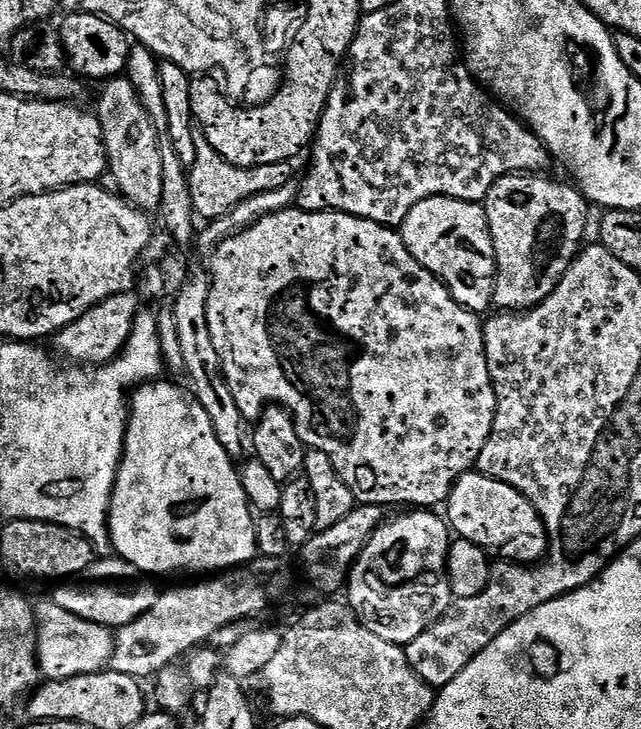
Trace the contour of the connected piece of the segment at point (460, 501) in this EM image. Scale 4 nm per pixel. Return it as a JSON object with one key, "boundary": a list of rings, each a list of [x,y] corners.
{"boundary":[[[478,470],[463,472],[448,495],[447,508],[447,523],[459,539],[474,542],[489,554],[497,552],[500,560],[533,565],[549,555],[550,533],[544,519],[517,488],[506,482],[484,476]]]}

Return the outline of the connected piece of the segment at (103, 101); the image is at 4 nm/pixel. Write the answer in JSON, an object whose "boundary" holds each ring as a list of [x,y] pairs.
{"boundary":[[[113,78],[103,85],[100,92],[100,105],[94,108],[95,115],[100,117],[104,145],[108,155],[108,171],[112,172],[118,181],[119,195],[123,196],[141,212],[155,213],[162,198],[162,151],[159,149],[160,135],[156,132],[150,114],[146,112],[140,99],[138,90],[126,78]]]}

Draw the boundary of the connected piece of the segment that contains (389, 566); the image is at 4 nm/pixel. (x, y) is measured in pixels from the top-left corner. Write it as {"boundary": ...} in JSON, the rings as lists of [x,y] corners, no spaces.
{"boundary":[[[408,510],[405,516],[396,516],[389,519],[387,522],[380,525],[376,532],[368,539],[368,545],[362,550],[362,554],[357,558],[355,564],[352,566],[352,571],[349,572],[346,581],[346,597],[347,603],[350,605],[353,612],[361,622],[363,622],[368,629],[374,634],[378,634],[378,638],[386,638],[386,642],[391,644],[398,644],[406,646],[410,642],[414,642],[414,638],[418,638],[418,634],[422,634],[428,627],[433,624],[435,620],[439,620],[450,607],[450,601],[453,599],[452,587],[448,584],[448,573],[446,571],[448,566],[448,546],[450,543],[450,528],[443,519],[440,520],[435,516],[435,511],[432,510]]]}

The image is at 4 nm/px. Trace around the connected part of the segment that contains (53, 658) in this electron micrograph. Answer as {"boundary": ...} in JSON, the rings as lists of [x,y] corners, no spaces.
{"boundary":[[[54,602],[36,608],[36,623],[40,670],[47,679],[65,680],[82,674],[94,674],[105,671],[111,665],[112,651],[116,648],[113,629],[78,618]]]}

